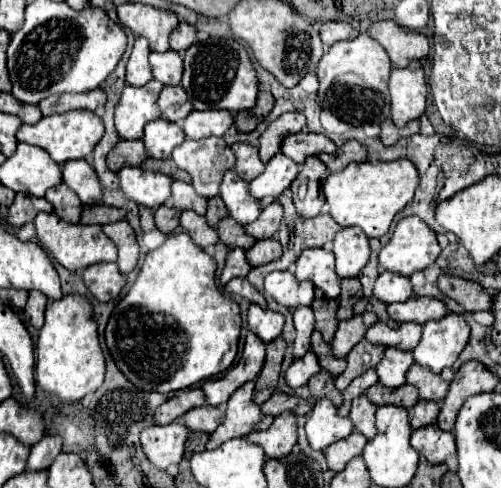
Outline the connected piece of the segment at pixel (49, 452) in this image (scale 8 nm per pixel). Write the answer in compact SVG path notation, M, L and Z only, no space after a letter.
M43 436L37 444L31 446L27 468L47 470L59 452L61 452L61 436Z

